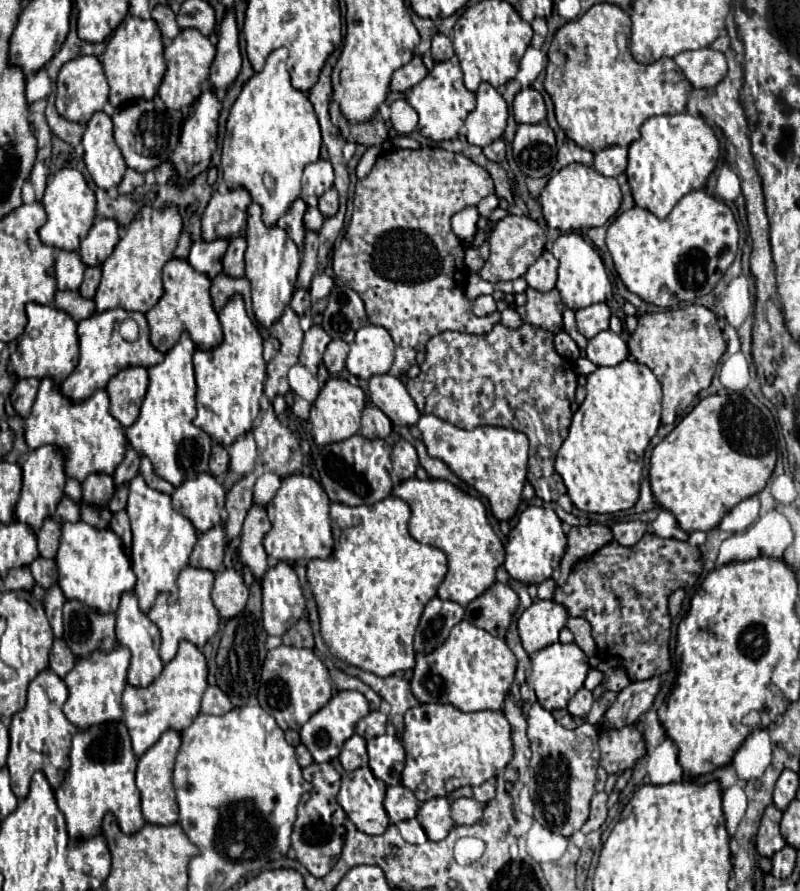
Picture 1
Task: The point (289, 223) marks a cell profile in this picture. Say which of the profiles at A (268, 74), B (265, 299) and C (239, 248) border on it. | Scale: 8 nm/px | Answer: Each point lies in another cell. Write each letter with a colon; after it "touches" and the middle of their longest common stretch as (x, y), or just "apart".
A: touches (287, 209)
B: touches (289, 236)
C: apart

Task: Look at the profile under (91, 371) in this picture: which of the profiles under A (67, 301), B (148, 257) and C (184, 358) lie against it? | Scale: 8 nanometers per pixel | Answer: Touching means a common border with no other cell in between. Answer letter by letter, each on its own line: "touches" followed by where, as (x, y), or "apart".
A: touches (86, 317)
B: touches (122, 308)
C: touches (157, 362)

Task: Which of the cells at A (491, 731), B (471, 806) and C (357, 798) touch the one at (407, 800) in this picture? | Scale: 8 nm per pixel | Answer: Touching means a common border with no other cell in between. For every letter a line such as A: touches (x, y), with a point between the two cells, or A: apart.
A: touches (411, 791)
B: apart
C: touches (384, 807)

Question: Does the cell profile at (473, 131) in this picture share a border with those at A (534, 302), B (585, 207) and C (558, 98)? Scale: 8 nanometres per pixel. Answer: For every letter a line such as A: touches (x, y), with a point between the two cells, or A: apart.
A: apart
B: apart
C: apart

